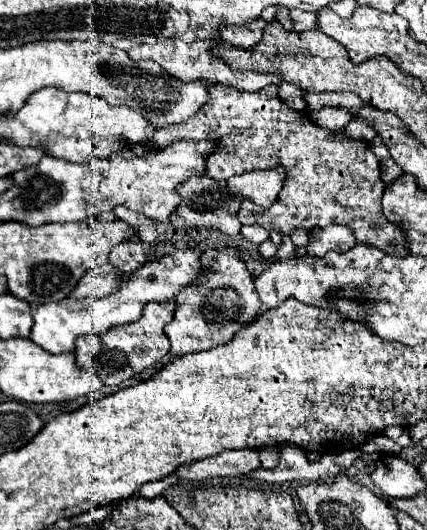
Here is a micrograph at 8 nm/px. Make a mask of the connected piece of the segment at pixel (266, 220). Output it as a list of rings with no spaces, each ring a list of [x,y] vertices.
[[[211,85],[207,103],[187,121],[157,129],[147,143],[167,147],[181,139],[211,139],[219,147],[207,161],[207,176],[215,181],[227,180],[235,175],[256,169],[269,169],[283,165],[287,171],[285,185],[277,201],[269,209],[253,203],[243,203],[239,221],[243,225],[261,225],[291,233],[291,229],[315,229],[332,223],[351,225],[357,241],[379,247],[393,255],[407,255],[405,231],[397,229],[381,213],[383,181],[379,159],[371,153],[365,141],[347,137],[343,131],[329,131],[315,125],[307,113],[287,107],[279,99],[279,85],[267,85],[261,91],[247,93],[227,85]]]

